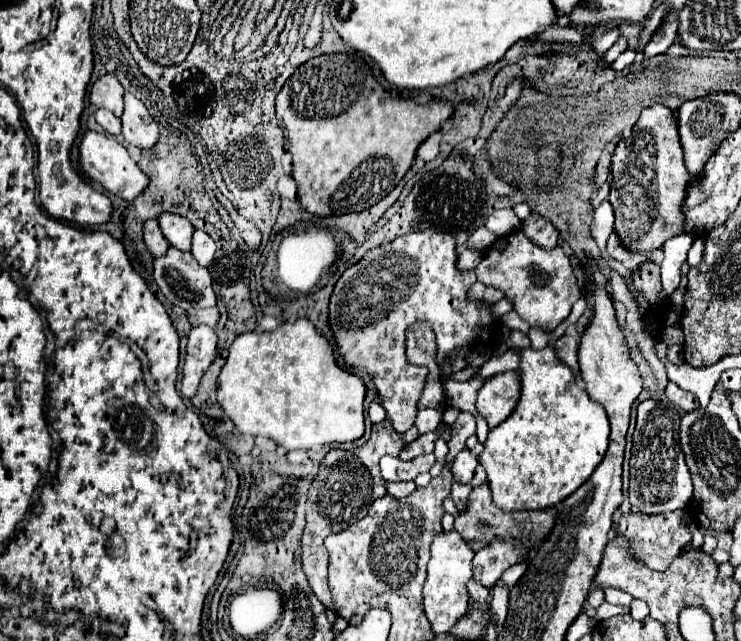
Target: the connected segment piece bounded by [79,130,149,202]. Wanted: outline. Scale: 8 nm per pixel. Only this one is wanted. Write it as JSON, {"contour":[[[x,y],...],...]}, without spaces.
{"contour":[[[85,130],[81,144],[79,144],[79,166],[81,170],[103,184],[103,188],[123,200],[133,200],[145,186],[147,186],[147,176],[139,170],[137,162],[129,156],[127,148],[123,144],[119,144],[113,136],[107,134],[99,134],[95,130]]]}

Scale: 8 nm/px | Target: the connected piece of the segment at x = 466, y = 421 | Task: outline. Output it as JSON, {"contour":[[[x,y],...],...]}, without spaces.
{"contour":[[[461,412],[455,424],[451,426],[451,440],[449,440],[451,458],[449,460],[453,460],[465,448],[465,440],[473,434],[475,434],[475,416],[471,412]]]}

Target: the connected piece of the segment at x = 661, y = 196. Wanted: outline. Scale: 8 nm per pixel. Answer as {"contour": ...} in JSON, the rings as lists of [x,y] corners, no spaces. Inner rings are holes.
{"contour":[[[653,104],[653,108],[645,108],[639,114],[631,136],[621,140],[615,148],[611,172],[613,178],[609,202],[615,210],[615,232],[629,250],[649,258],[649,254],[661,248],[667,238],[681,234],[681,204],[685,200],[685,188],[691,180],[683,164],[679,126],[673,112],[667,106]]]}

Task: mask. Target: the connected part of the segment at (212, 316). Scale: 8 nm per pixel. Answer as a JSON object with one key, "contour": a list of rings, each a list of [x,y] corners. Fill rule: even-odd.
{"contour":[[[189,308],[187,318],[193,326],[195,324],[207,324],[213,328],[219,320],[219,310],[217,308]]]}

